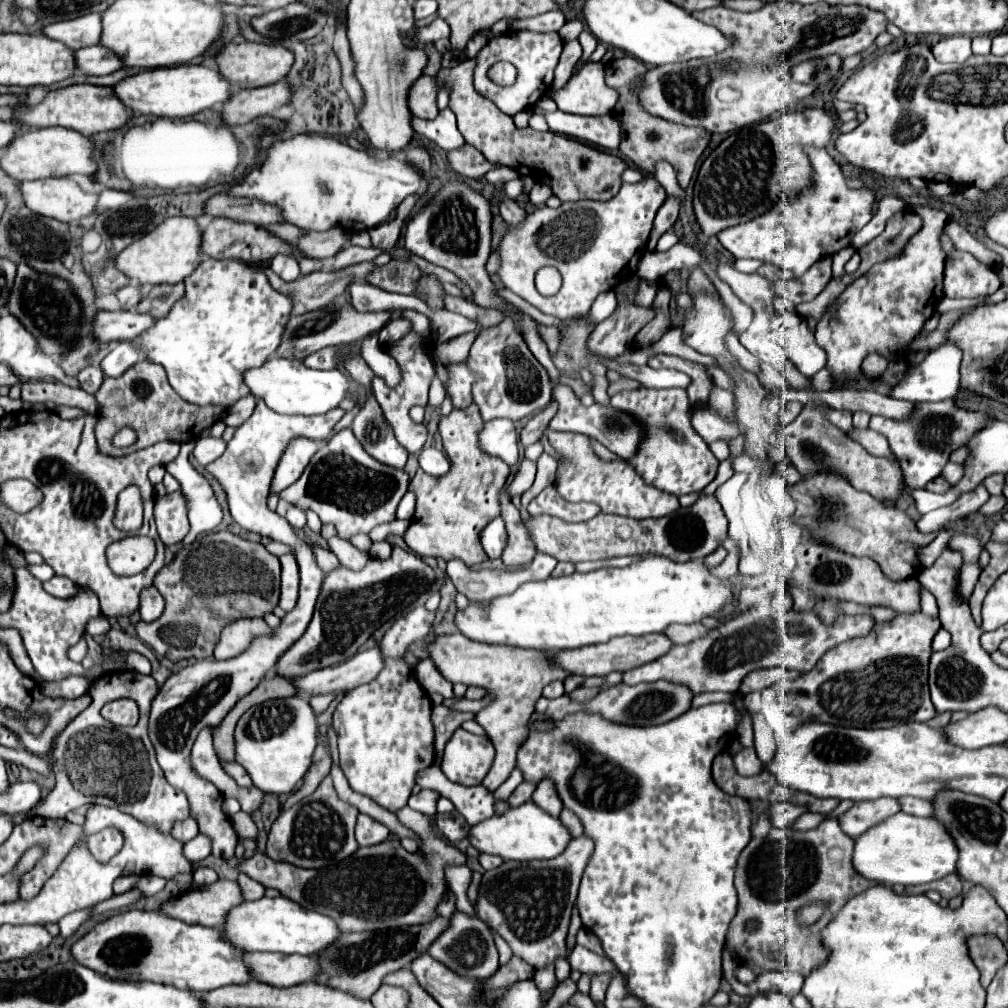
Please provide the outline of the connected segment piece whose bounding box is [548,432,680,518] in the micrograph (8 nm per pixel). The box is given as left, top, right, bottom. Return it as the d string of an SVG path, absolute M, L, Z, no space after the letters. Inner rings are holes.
M548 432L548 442L566 458L556 472L558 492L568 502L596 502L606 514L620 514L628 518L662 518L676 508L680 502L676 496L666 494L658 488L648 486L624 460L618 462L602 462L590 448L588 436L572 434L572 432Z

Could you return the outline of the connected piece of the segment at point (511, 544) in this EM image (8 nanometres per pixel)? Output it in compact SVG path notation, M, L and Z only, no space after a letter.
M506 492L500 494L500 504L502 504L502 516L506 522L506 530L508 530L508 546L502 554L502 562L510 568L526 566L536 556L536 546L532 544L532 536L528 528L524 526L518 508L510 504L510 500L506 498Z

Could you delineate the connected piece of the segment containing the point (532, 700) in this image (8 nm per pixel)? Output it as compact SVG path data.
M462 634L434 636L426 652L436 664L438 672L450 682L482 686L492 696L492 704L476 714L476 722L486 730L488 738L492 740L496 748L494 764L482 782L490 792L494 792L510 776L510 772L516 766L516 750L528 736L528 720L534 712L536 700L542 694L542 688L552 680L558 680L558 678L564 680L568 672L554 666L544 652L482 644L482 642L468 640Z

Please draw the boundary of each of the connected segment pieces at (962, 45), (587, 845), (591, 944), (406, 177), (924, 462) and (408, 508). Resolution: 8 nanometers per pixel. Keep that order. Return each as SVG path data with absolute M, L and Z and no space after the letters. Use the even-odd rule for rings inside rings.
M952 36L952 38L942 38L938 44L932 46L932 54L938 62L958 62L962 64L972 56L970 50L970 38L968 36Z
M580 836L572 838L556 860L504 862L500 868L486 870L482 874L482 894L478 888L478 900L474 904L476 916L506 940L514 956L526 960L536 970L554 964L556 958L568 958L570 948L566 936L570 912L576 904L580 878L592 850L594 842L588 836Z
M580 928L580 930L578 930L576 942L578 942L580 946L590 948L590 950L596 952L596 954L604 954L604 950L602 950L602 946L600 946L600 940L598 940L598 938L594 936L594 932L590 932L588 928Z
M300 134L274 142L264 162L252 168L240 184L228 190L228 194L276 204L282 222L308 232L324 232L328 228L358 232L388 222L406 196L414 192L422 194L426 188L428 178L420 176L400 156L378 156L354 150L334 136Z
M952 400L944 402L922 402L918 404L918 416L912 416L904 422L896 422L884 416L872 416L870 428L884 434L890 442L892 452L896 454L900 468L904 472L906 484L924 484L924 478L940 476L948 456L954 448L966 446L970 436L988 422L986 414L960 410Z
M406 492L396 511L396 519L410 520L413 518L415 511L415 494L413 492Z

